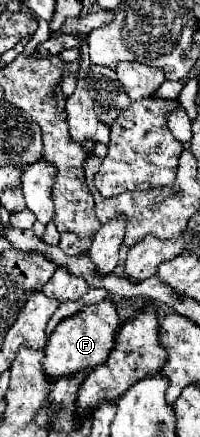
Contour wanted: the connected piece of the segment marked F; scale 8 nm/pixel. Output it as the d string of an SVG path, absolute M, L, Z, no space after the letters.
M105 299L97 305L89 305L83 311L79 311L73 317L63 319L55 331L49 335L47 345L45 345L45 357L43 357L43 373L49 379L59 379L59 377L71 377L81 371L91 371L97 365L103 365L107 361L107 355L111 353L111 347L115 343L115 335L119 329L119 317L117 317L117 307Z

